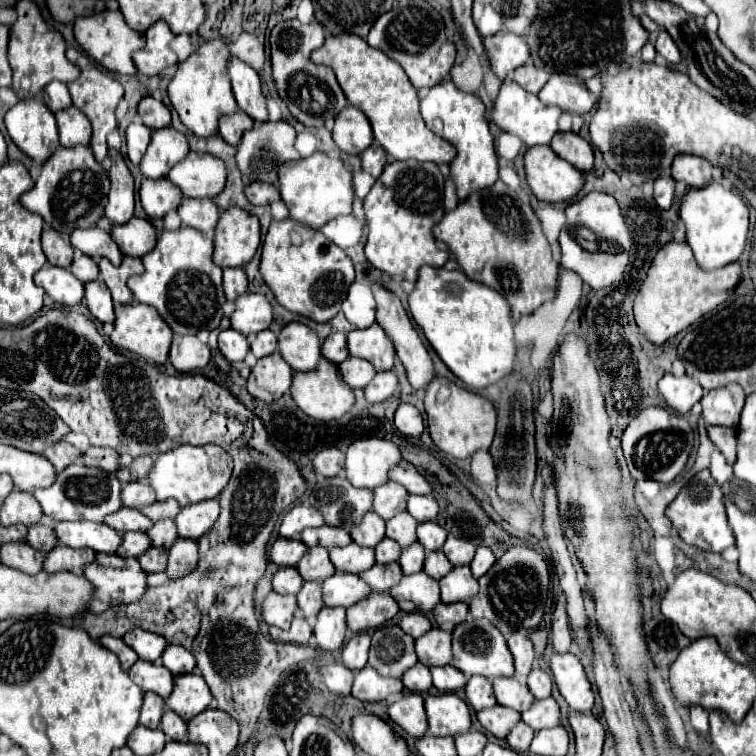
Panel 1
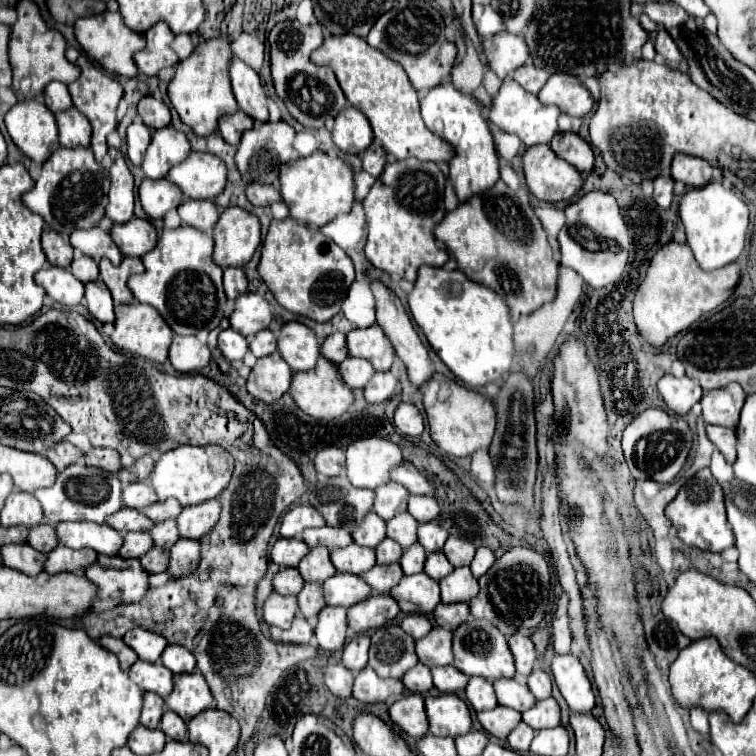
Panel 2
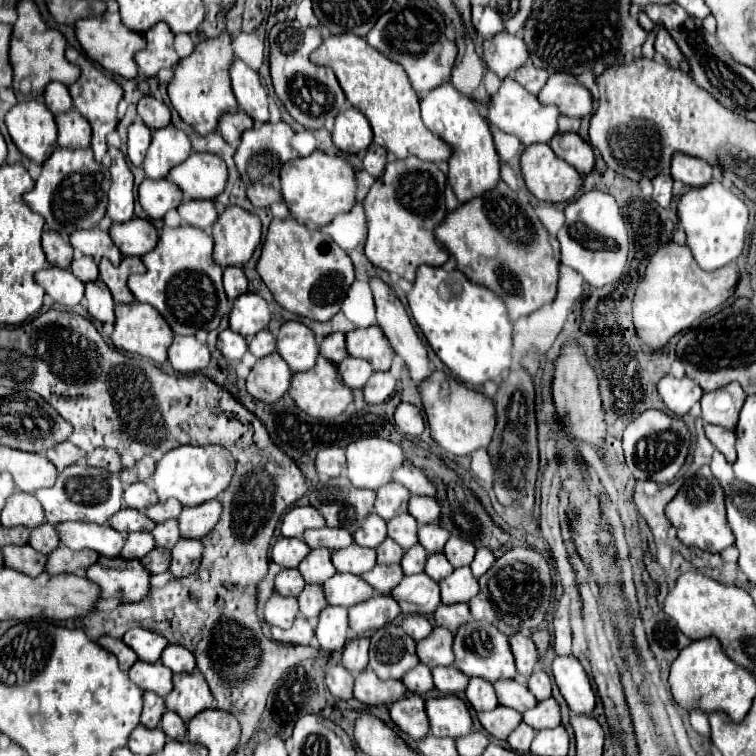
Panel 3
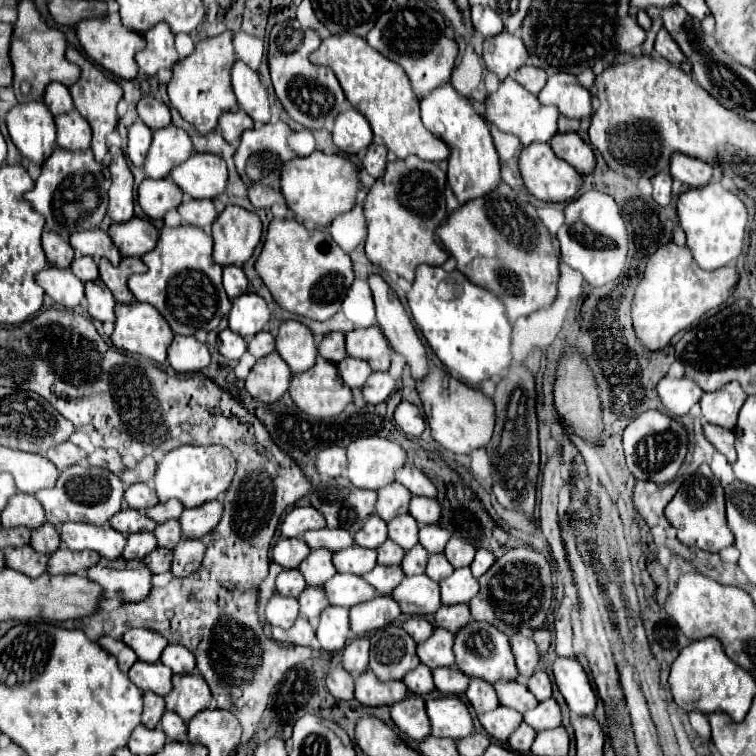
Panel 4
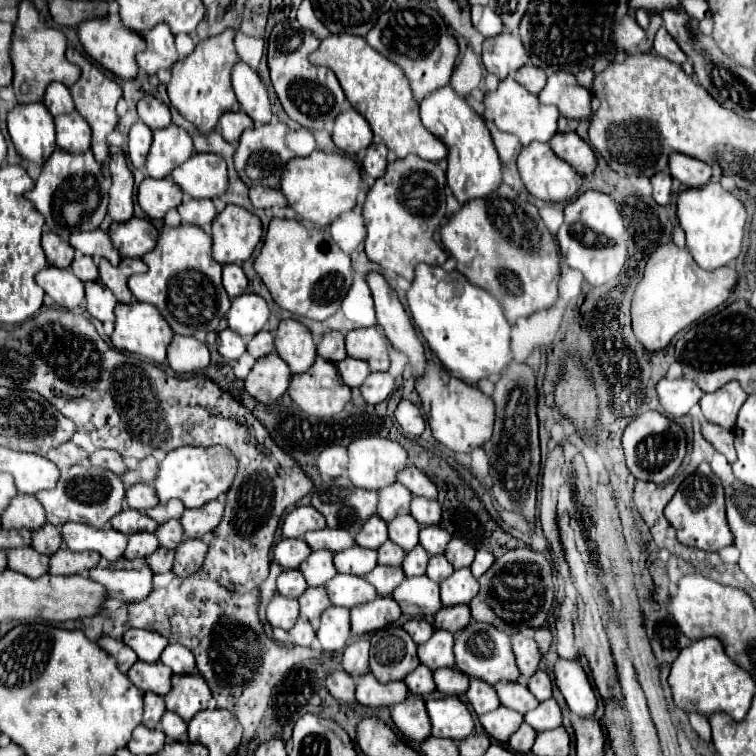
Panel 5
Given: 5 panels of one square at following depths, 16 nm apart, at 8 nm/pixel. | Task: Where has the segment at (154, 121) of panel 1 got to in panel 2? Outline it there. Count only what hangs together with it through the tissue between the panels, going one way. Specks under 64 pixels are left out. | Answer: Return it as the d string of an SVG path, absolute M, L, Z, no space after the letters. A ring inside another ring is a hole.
M144 96L138 104L138 114L142 118L142 122L150 128L150 130L158 130L158 128L166 128L170 124L170 110L164 102L152 98L152 96Z

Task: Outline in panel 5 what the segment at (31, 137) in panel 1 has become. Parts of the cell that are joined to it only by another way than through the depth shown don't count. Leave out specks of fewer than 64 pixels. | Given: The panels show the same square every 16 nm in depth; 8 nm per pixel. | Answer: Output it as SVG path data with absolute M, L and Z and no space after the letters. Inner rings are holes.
M42 102L18 104L6 118L8 134L22 158L42 166L56 150L54 118Z

